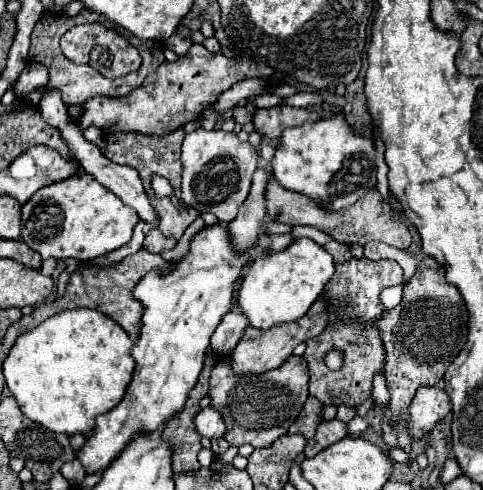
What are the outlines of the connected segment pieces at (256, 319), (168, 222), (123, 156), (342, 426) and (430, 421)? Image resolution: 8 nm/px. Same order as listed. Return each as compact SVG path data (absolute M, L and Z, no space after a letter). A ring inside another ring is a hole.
M297 238L283 252L265 254L253 262L239 290L239 308L247 316L249 324L259 330L267 330L283 322L293 322L301 318L301 314L305 314L319 298L333 272L333 256L321 244L309 238Z
M163 198L163 200L151 200L157 216L159 216L159 230L163 236L173 236L173 238L181 238L181 234L185 232L185 228L197 218L197 210L189 208L189 212L177 210L171 202L171 198Z
M179 128L175 134L169 134L165 138L157 138L157 136L149 136L149 134L137 134L137 132L113 132L107 136L107 148L105 148L105 156L109 160L125 160L127 166L135 168L147 188L147 194L153 196L153 190L149 188L151 182L151 174L159 174L163 178L167 178L173 186L173 196L179 198L181 194L181 162L179 162L179 150L181 150L181 142L183 142L185 134Z
M323 420L317 426L317 432L311 440L307 440L307 446L303 450L305 456L315 456L317 452L321 452L323 448L327 448L329 444L341 440L347 434L347 424L339 422L339 420Z
M421 386L409 406L411 414L411 436L421 438L429 432L439 420L443 420L451 412L449 396L439 386Z

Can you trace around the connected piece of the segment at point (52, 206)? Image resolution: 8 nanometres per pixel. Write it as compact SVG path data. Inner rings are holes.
M79 172L41 188L41 192L35 192L35 196L23 204L21 240L25 240L25 244L37 250L43 258L93 260L127 244L137 220L137 212L119 196L109 192L109 188L99 184L91 174Z

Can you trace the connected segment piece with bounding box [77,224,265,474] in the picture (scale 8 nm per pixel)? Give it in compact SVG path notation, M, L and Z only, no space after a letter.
M217 224L203 228L191 240L189 254L177 260L169 274L161 276L159 272L151 272L139 280L133 288L133 296L145 304L145 316L139 340L131 348L137 368L121 404L97 418L87 442L77 452L87 474L105 470L135 436L157 432L183 408L203 368L209 338L223 314L231 310L233 284L239 278L241 266L257 254L261 256L265 252L257 246L245 254L233 252L225 226Z

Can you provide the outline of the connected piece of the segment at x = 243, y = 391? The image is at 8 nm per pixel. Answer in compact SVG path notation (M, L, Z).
M289 356L279 368L251 376L227 372L227 358L221 358L211 370L207 396L227 426L225 440L231 446L251 444L253 448L265 448L271 446L279 436L287 434L287 428L299 416L301 406L307 400L307 382L307 364L301 356Z

